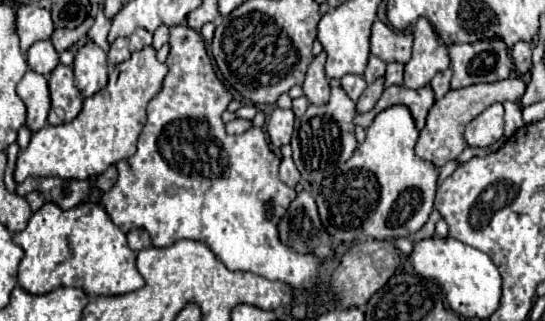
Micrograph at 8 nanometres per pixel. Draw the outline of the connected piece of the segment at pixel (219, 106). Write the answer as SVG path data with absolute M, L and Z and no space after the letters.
M172 26L168 44L168 74L162 92L148 104L148 122L140 132L136 154L116 164L118 180L102 194L102 206L122 232L144 228L158 248L182 238L200 240L210 246L228 270L248 270L268 280L282 280L292 288L310 290L318 274L318 260L312 254L292 252L278 238L276 224L294 200L296 190L278 178L280 158L270 150L264 130L250 128L238 136L226 134L222 112L228 108L232 92L218 80L206 44L194 28Z

